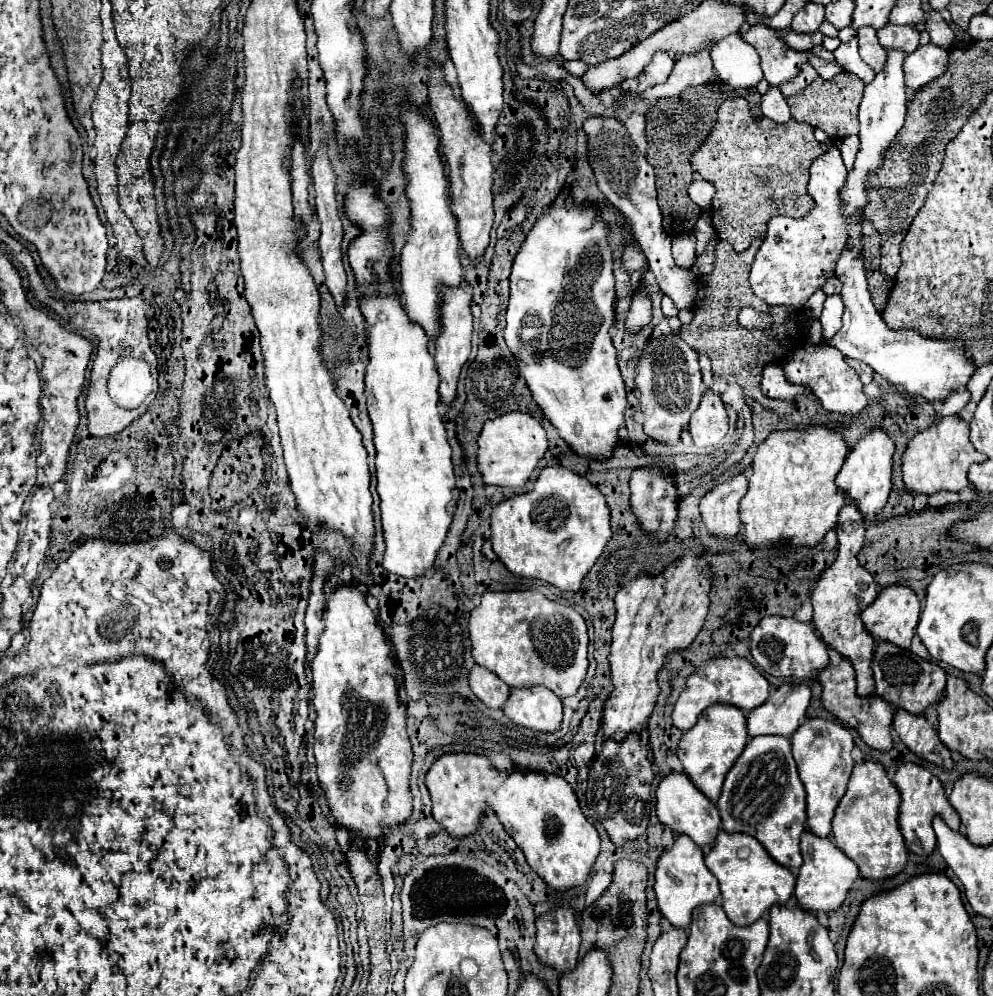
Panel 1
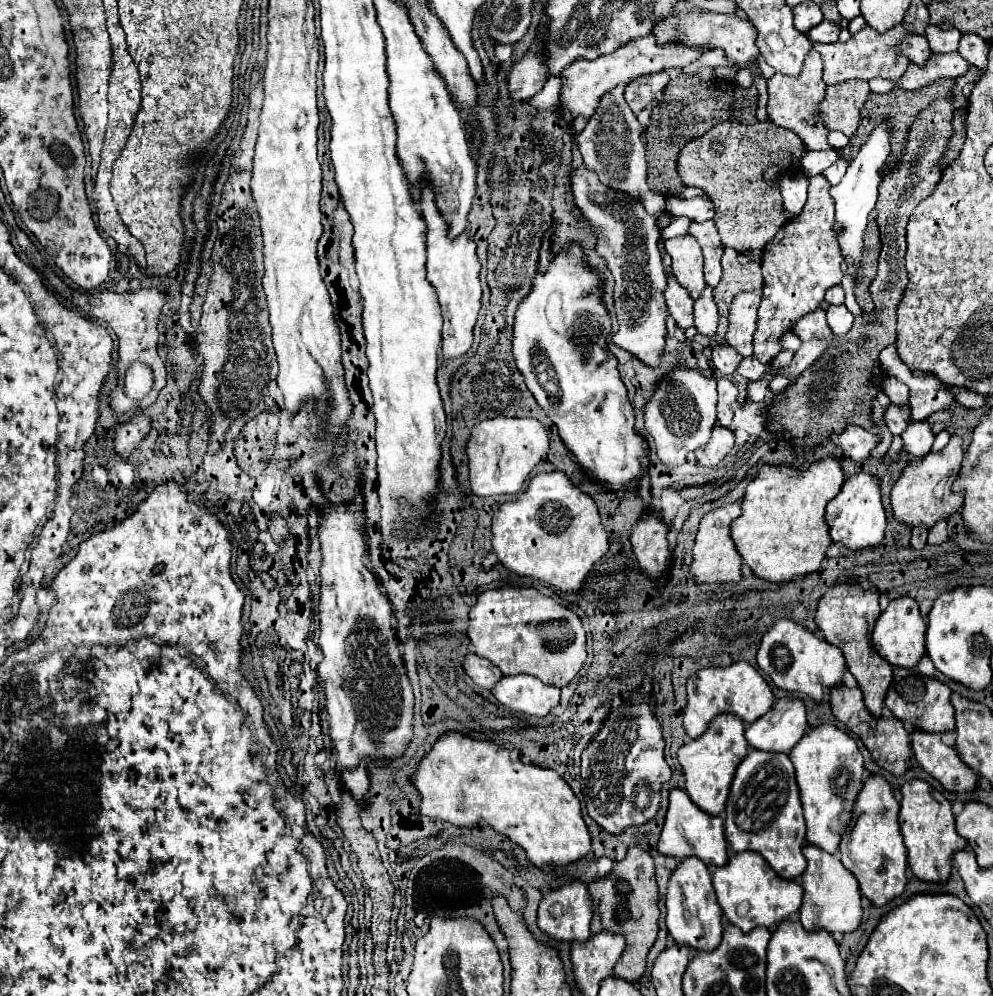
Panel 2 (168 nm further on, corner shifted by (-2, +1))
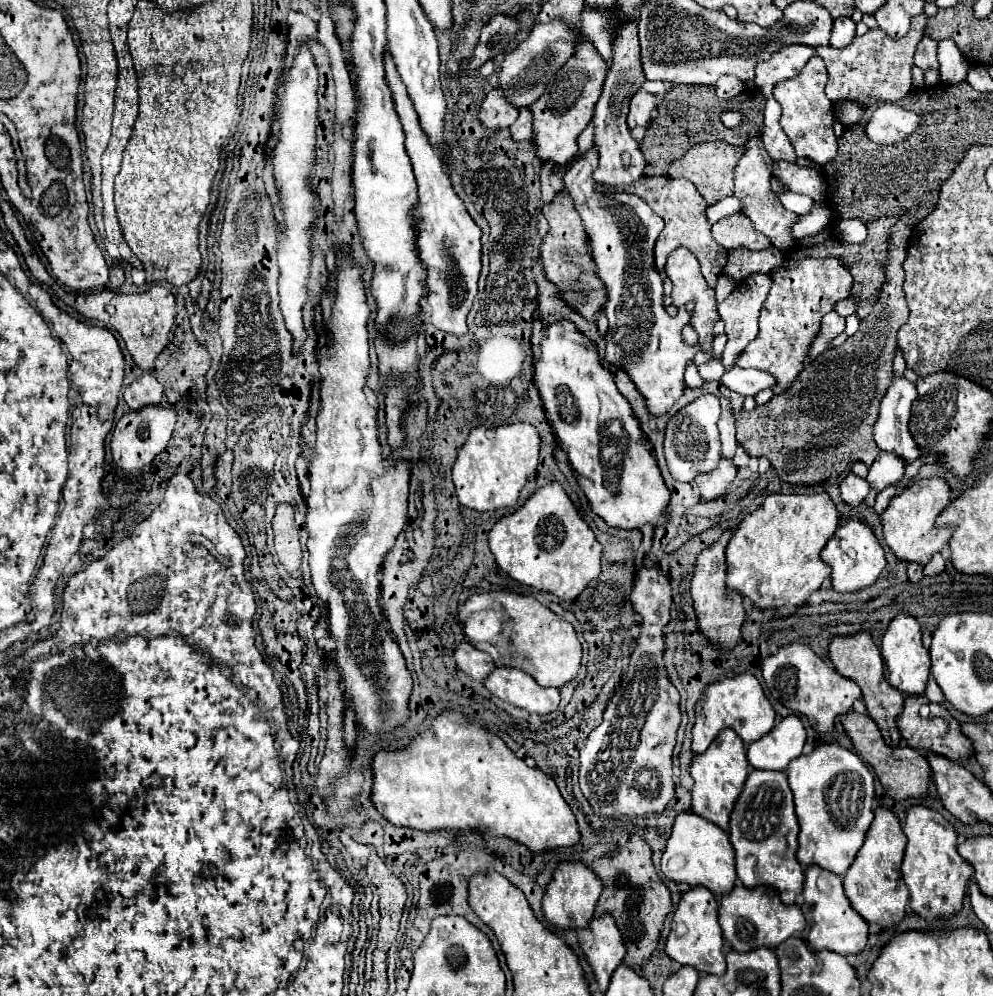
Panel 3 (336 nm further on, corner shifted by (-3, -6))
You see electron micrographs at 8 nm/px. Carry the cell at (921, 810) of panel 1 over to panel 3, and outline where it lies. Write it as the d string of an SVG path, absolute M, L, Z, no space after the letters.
M909 806L905 814L903 832L907 836L907 848L901 874L911 894L911 910L927 920L937 916L953 916L961 910L967 882L973 876L971 864L967 864L955 848L957 834L953 824L927 806Z

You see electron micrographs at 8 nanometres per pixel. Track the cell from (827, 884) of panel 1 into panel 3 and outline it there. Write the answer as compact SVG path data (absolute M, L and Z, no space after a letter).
M811 864L805 868L805 886L803 886L803 914L807 920L807 928L801 932L801 938L813 950L833 950L837 954L857 954L867 944L867 922L847 904L847 896L843 892L841 876Z

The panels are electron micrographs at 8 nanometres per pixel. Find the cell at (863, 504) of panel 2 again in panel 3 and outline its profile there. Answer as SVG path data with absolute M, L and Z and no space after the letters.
M857 516L839 520L839 528L831 536L831 540L827 540L827 544L821 552L821 558L833 570L831 584L837 592L861 590L861 588L873 584L877 580L877 576L881 574L881 570L885 568L885 552L883 552L879 538L875 536L875 530L865 520L861 520Z

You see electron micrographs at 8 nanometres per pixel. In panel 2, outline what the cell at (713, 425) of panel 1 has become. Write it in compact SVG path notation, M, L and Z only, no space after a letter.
M716 425L712 439L710 439L710 445L706 445L706 449L698 449L696 461L702 467L716 467L732 451L732 447L734 447L732 431Z

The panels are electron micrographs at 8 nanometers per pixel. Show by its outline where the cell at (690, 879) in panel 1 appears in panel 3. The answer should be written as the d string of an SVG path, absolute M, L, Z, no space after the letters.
M693 886L691 890L683 892L679 906L673 914L671 934L665 944L665 952L671 960L679 964L689 964L705 974L723 974L725 972L725 958L723 958L723 936L717 922L717 900L713 892L705 886Z

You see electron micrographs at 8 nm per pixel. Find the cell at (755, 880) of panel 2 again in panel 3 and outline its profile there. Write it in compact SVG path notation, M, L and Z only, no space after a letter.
M737 884L731 892L721 896L719 924L723 938L737 952L747 952L757 946L779 946L783 940L799 934L805 928L803 910L797 904L783 904L777 892L769 888L743 888Z

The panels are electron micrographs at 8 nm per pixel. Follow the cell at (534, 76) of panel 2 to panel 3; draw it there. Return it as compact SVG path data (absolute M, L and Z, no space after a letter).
M491 88L481 104L479 120L483 126L497 130L497 128L511 126L517 120L517 112L519 110L513 104L509 104L509 100L501 88Z

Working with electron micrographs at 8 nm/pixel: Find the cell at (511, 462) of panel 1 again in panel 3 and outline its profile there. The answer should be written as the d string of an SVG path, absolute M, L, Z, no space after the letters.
M515 422L499 428L473 428L453 466L453 484L461 506L477 512L515 506L521 488L537 470L539 442L539 434L527 422Z

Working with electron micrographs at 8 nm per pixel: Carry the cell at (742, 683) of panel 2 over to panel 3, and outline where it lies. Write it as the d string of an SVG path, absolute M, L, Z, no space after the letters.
M751 672L737 674L733 678L725 678L719 682L713 682L707 686L699 708L697 708L697 722L693 726L693 752L701 754L709 748L713 738L723 730L723 728L733 728L745 744L751 744L759 740L763 734L767 734L775 726L775 710L771 702L767 700L761 684Z

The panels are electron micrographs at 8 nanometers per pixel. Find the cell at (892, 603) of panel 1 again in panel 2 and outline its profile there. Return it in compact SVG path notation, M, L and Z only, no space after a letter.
M900 597L900 599L890 601L886 611L880 613L874 633L872 633L872 641L876 641L876 649L880 657L884 657L890 665L904 667L904 669L916 667L918 661L924 657L926 653L924 637L926 637L926 623L918 611L918 603L910 597Z

